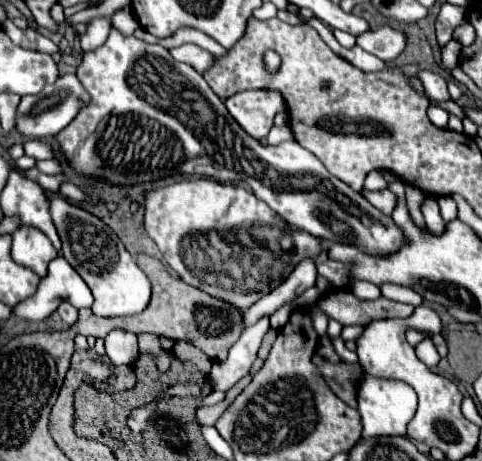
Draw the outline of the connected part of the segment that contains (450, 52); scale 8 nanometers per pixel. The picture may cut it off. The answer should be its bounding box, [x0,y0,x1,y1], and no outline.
[442,39,462,71]

